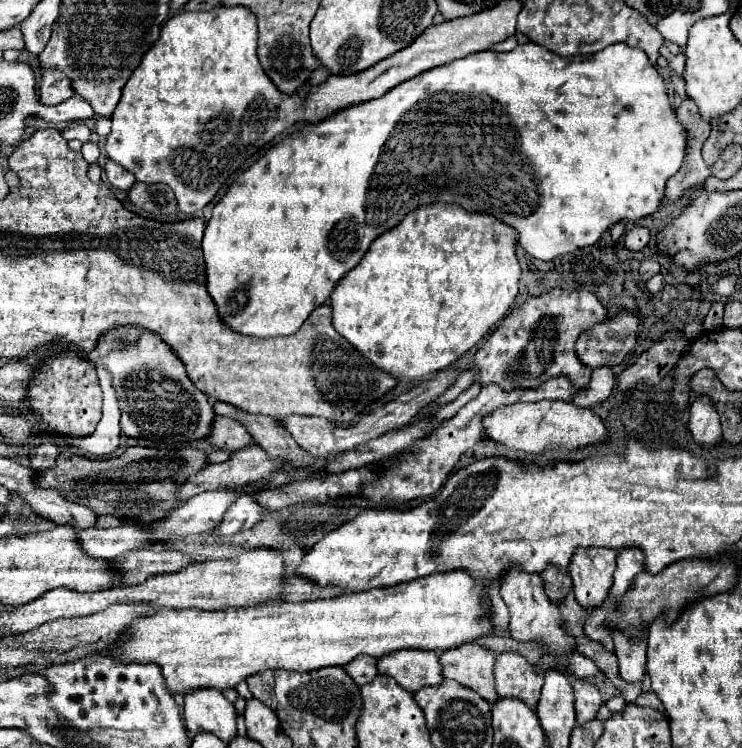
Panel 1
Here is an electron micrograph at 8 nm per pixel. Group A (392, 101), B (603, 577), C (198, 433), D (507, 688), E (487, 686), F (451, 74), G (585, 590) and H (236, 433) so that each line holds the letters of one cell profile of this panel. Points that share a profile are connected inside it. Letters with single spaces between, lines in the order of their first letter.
A F
B G
C
D
E
H

